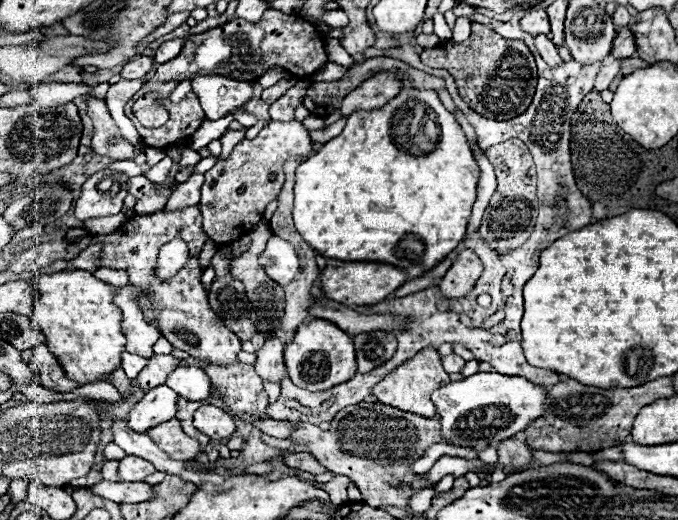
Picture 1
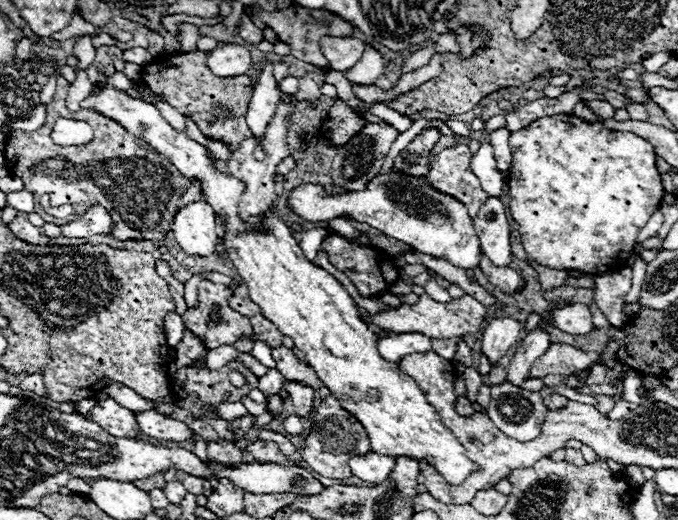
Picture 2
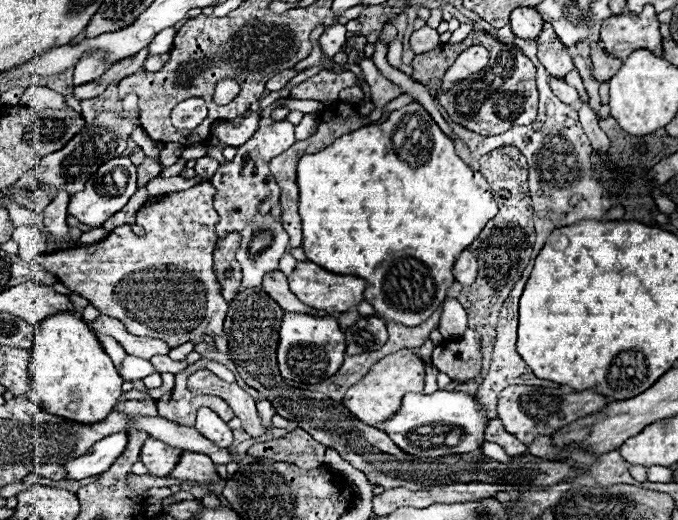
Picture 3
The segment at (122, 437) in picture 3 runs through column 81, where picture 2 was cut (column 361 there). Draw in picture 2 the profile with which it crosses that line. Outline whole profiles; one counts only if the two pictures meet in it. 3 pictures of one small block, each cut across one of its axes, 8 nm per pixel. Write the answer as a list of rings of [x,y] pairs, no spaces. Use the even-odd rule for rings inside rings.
[[[368,452],[366,456],[354,456],[350,460],[350,468],[354,476],[358,476],[364,482],[372,482],[372,484],[380,484],[388,480],[390,472],[394,470],[394,464],[396,464],[394,458],[382,456],[376,452]]]

